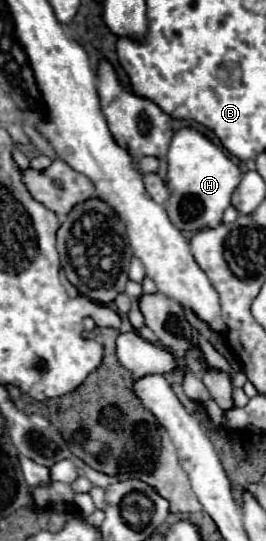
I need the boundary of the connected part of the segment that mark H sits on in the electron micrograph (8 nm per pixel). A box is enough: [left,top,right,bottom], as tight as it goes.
[166,126,240,232]

